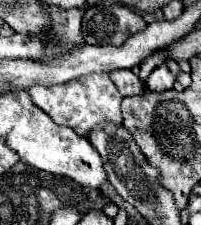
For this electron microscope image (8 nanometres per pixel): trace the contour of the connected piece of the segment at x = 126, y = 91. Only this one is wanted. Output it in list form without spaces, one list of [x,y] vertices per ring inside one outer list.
[[[130,69],[112,71],[112,73],[110,73],[110,79],[114,81],[114,85],[118,87],[118,91],[120,91],[124,97],[142,95],[142,93],[146,91],[146,85],[144,85]]]

